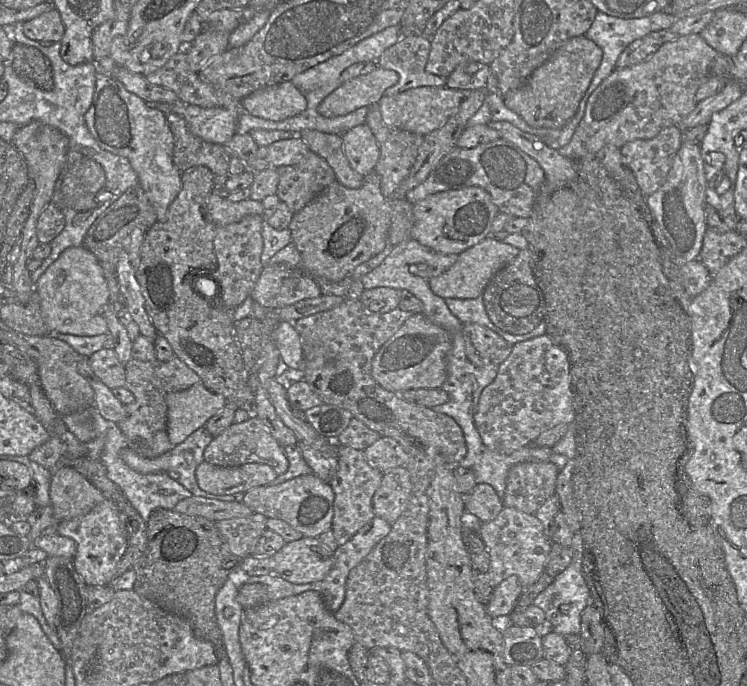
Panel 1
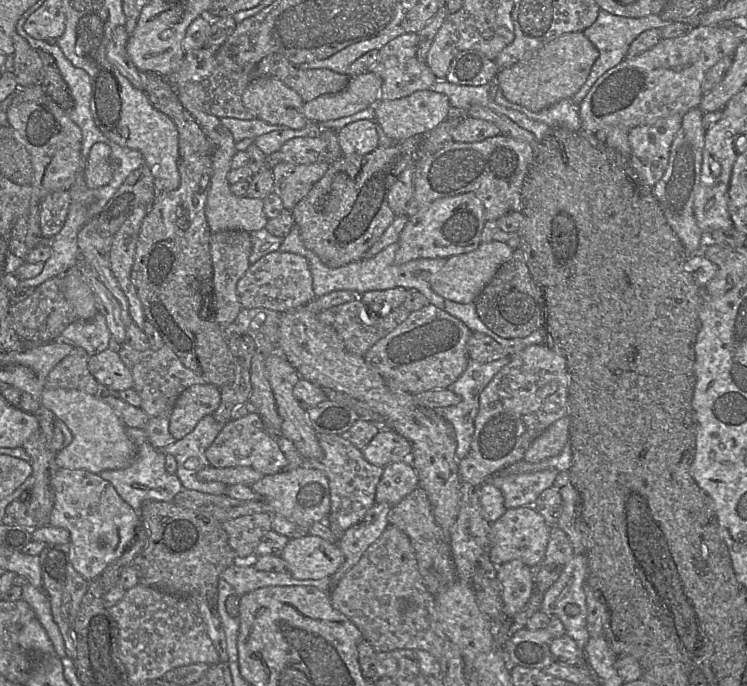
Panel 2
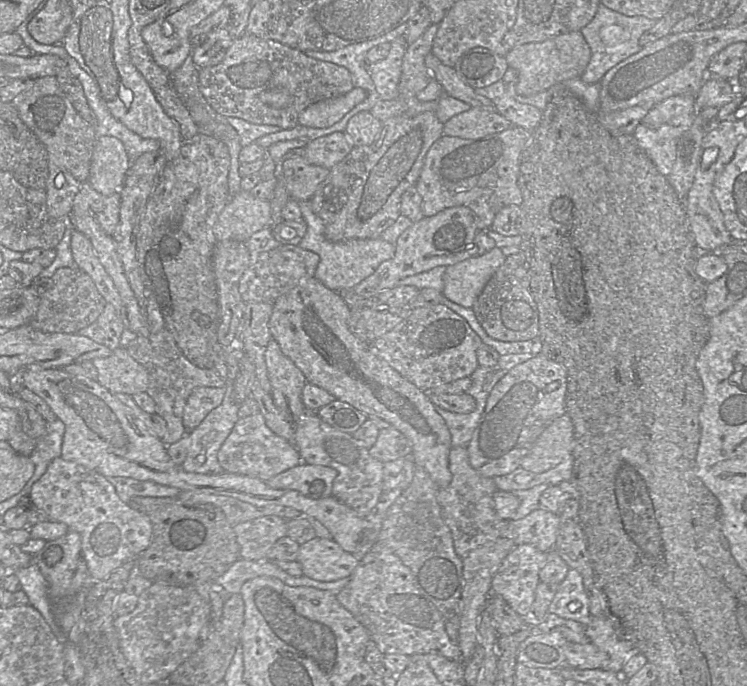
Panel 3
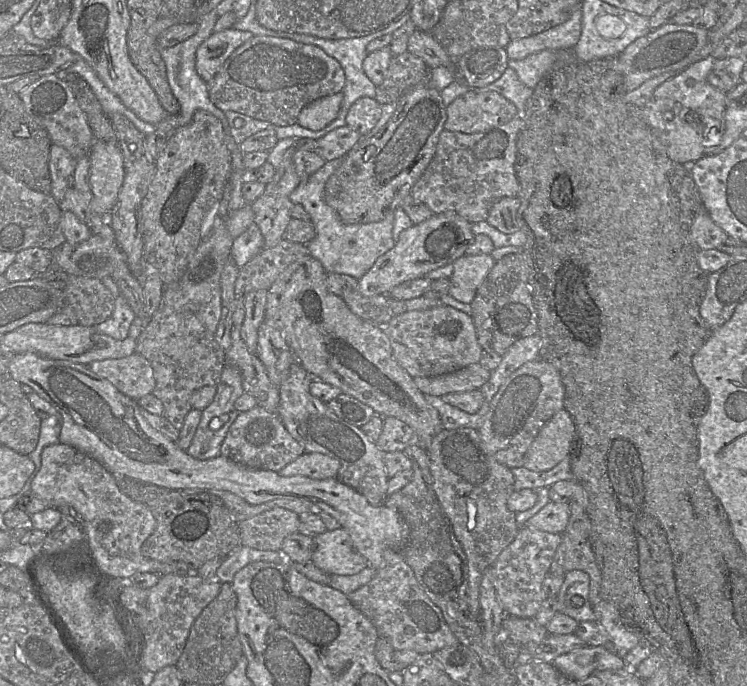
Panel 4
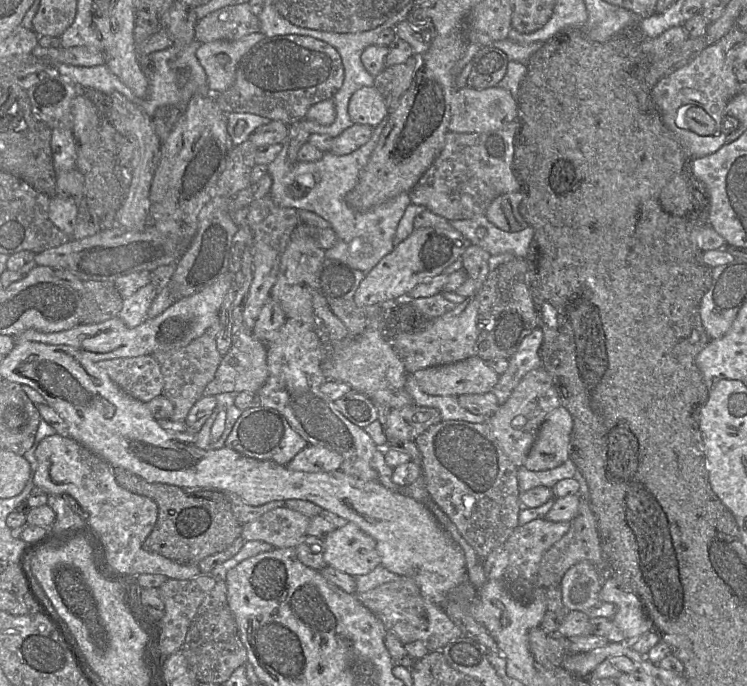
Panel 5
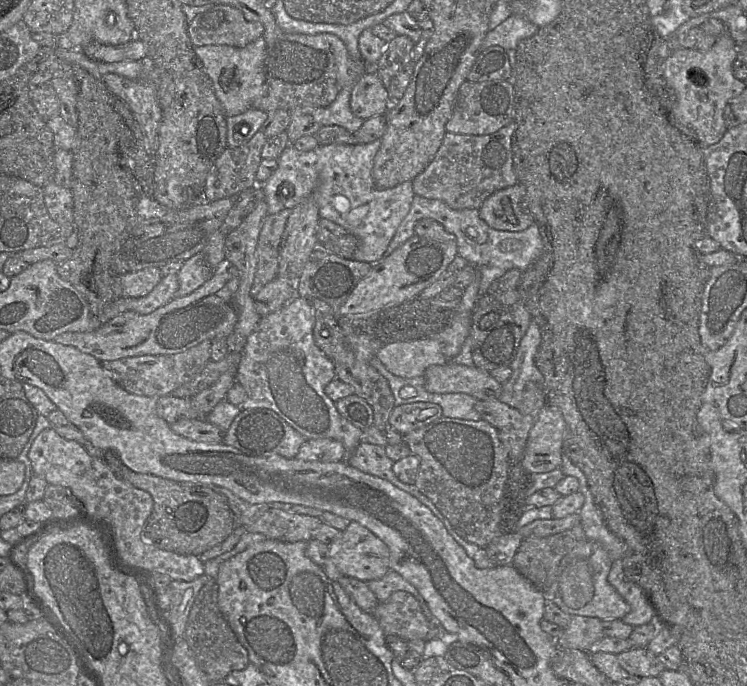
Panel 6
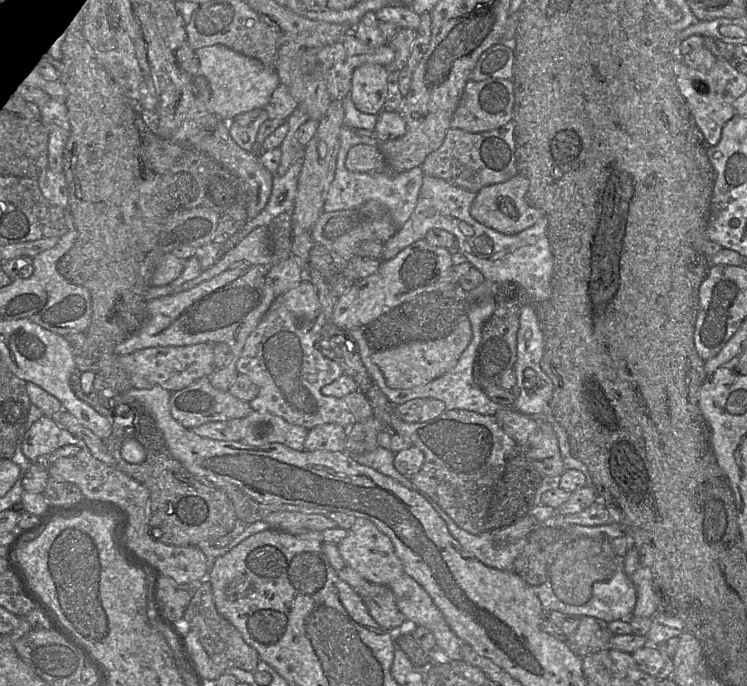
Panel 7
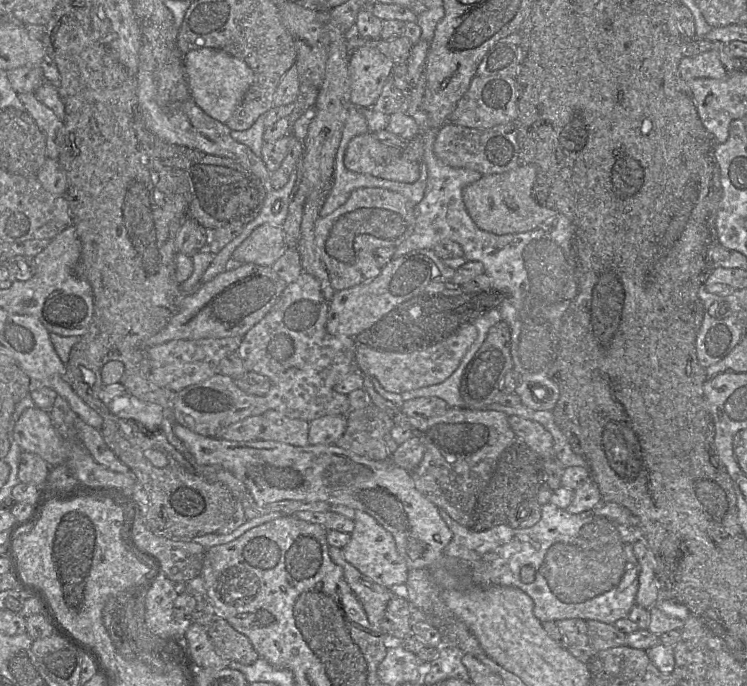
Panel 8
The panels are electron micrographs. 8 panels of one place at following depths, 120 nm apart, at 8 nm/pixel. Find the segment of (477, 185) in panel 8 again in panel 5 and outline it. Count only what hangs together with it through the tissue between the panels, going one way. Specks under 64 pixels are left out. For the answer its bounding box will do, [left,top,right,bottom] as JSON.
[484,190,528,231]

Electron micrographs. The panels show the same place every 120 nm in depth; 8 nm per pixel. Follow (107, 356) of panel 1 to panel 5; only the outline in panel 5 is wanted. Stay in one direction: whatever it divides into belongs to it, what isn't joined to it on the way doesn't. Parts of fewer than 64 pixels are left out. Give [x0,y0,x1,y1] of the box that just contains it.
[96,355,164,403]

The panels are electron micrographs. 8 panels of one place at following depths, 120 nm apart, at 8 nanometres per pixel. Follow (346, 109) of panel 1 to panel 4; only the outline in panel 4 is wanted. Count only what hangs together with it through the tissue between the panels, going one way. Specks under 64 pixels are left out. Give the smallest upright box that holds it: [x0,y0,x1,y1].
[297,92,342,131]

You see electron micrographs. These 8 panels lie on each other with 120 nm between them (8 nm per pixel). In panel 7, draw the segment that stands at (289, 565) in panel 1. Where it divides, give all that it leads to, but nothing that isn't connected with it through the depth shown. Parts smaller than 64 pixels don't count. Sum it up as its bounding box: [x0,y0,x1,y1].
[337,518,405,585]

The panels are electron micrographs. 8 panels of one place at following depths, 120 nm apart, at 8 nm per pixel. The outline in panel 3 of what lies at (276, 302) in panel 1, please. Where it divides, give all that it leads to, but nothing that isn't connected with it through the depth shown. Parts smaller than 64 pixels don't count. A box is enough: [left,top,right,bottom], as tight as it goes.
[238,244,319,304]

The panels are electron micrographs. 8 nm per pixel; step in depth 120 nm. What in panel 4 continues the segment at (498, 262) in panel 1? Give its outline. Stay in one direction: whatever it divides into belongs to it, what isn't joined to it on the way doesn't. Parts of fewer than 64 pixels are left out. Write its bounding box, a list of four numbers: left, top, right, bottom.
[449,254,496,304]

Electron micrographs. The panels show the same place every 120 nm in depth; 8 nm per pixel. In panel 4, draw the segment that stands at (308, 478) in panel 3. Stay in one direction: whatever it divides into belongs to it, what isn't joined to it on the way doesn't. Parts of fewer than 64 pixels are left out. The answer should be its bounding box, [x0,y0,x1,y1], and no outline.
[278,452,340,480]

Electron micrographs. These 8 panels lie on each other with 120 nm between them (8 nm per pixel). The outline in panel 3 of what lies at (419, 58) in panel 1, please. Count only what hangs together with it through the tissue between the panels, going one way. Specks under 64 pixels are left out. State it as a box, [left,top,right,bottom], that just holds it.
[368,36,408,100]

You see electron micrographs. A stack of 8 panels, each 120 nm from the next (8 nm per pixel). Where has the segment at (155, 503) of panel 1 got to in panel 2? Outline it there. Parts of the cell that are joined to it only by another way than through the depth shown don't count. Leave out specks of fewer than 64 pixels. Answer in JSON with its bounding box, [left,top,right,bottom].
[99,427,182,512]

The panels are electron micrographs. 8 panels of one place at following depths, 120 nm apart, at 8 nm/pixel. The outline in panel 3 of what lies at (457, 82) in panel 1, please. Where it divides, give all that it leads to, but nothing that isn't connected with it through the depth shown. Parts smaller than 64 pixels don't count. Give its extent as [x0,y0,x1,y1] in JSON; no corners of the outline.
[453,47,509,88]

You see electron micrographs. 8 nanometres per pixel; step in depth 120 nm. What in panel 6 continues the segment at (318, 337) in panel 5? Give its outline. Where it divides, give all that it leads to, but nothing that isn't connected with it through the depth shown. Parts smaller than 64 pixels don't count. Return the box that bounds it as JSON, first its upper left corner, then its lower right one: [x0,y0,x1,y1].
[236,296,364,462]

